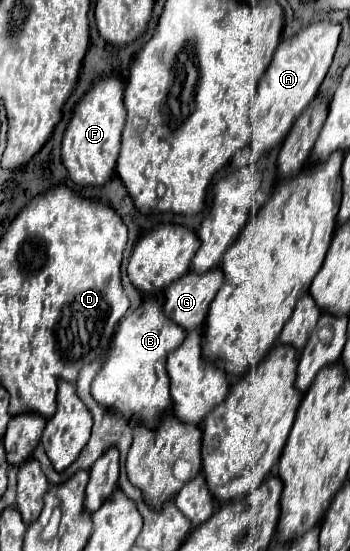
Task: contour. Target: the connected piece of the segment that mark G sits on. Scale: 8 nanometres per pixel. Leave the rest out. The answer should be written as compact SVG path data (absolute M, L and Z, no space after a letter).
M212 269L208 273L188 271L182 279L166 289L164 315L186 331L202 329L208 307L224 283L224 273Z

